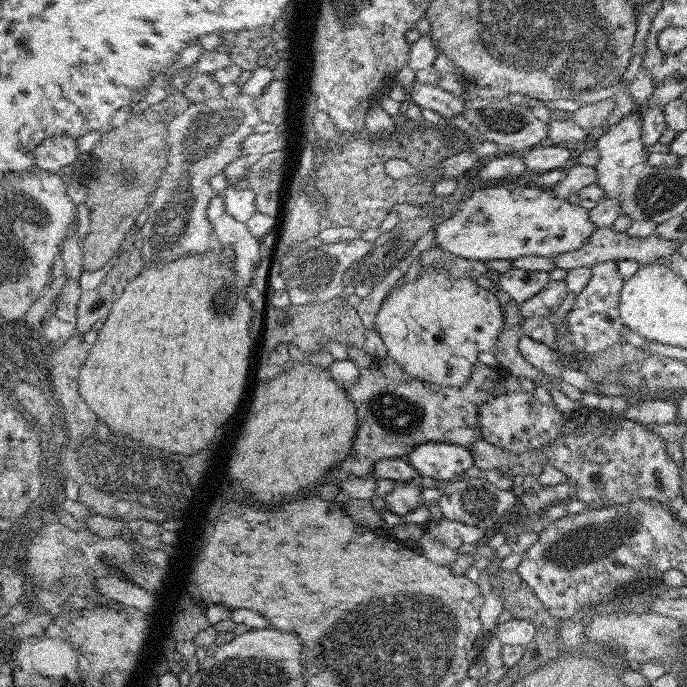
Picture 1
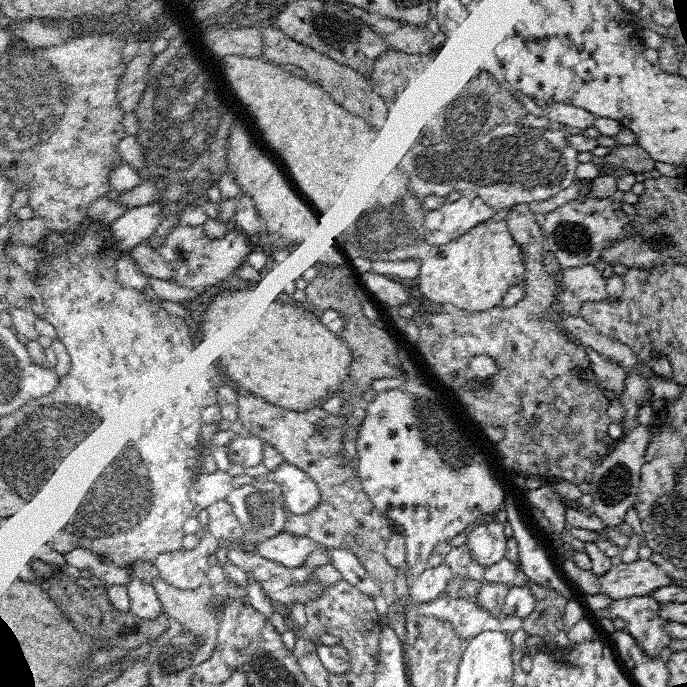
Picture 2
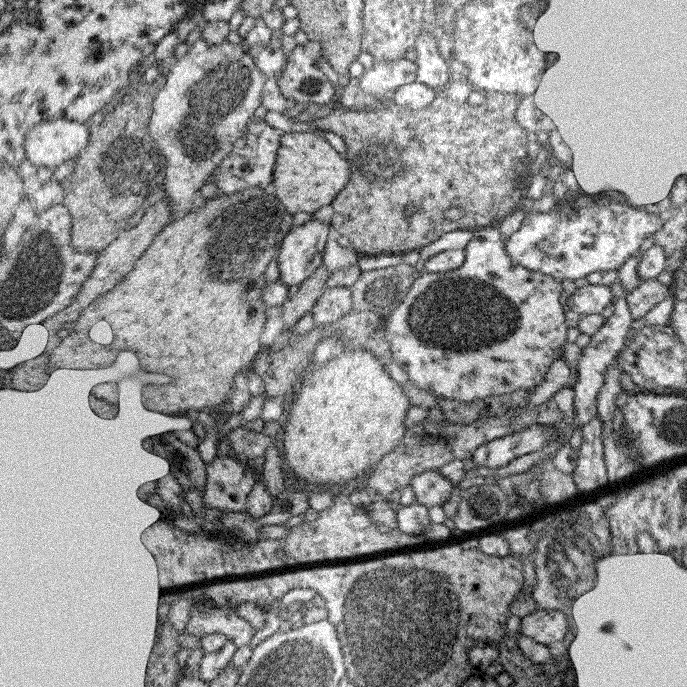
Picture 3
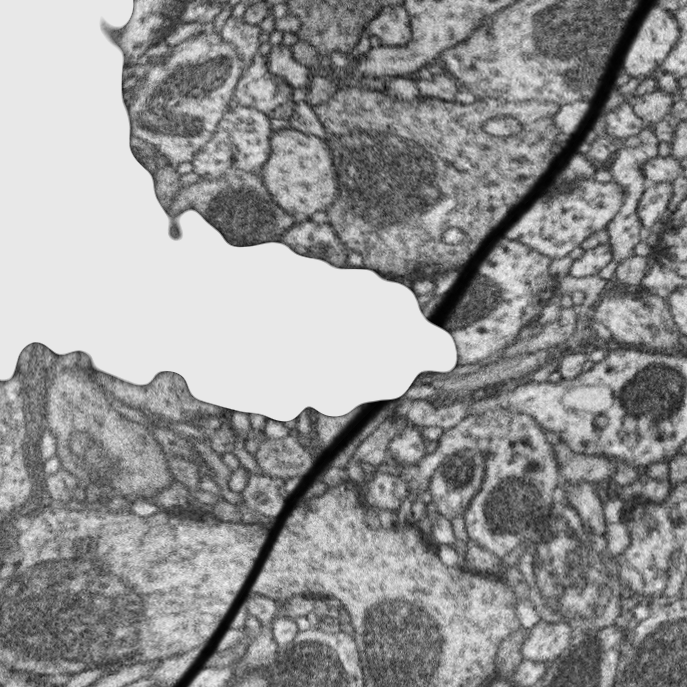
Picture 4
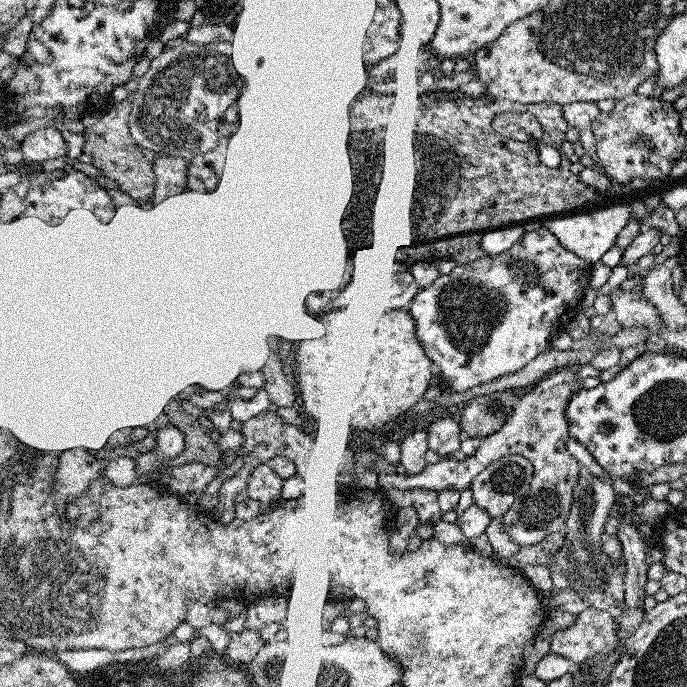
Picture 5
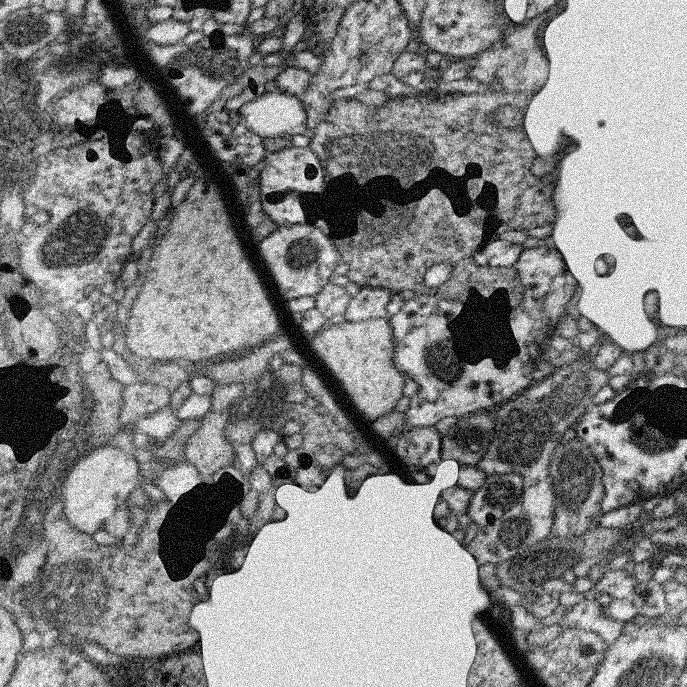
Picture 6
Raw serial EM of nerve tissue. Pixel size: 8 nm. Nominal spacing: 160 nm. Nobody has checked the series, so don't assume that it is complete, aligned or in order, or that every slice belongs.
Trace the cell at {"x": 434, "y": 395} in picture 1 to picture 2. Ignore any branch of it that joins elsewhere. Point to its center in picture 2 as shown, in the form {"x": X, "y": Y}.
{"x": 310, "y": 440}

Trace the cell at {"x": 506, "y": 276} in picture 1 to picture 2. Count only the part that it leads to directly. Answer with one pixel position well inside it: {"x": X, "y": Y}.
{"x": 488, "y": 544}

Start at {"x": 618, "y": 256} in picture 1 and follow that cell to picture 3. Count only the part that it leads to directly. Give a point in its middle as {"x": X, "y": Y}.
{"x": 675, "y": 235}

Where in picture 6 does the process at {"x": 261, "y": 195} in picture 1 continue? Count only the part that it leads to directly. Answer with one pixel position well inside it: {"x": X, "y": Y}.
{"x": 293, "y": 180}

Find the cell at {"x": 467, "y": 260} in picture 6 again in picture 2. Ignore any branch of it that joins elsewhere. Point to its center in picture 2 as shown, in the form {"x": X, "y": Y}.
{"x": 543, "y": 398}

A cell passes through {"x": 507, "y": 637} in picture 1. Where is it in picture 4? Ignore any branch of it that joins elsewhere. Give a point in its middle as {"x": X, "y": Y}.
{"x": 547, "y": 642}

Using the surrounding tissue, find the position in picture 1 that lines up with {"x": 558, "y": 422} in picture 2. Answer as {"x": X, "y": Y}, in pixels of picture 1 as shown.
{"x": 415, "y": 148}

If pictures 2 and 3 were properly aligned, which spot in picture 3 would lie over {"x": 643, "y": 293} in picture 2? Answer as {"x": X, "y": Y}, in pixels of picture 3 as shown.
{"x": 376, "y": 48}

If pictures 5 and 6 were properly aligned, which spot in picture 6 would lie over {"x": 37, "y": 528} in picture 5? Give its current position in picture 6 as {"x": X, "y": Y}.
{"x": 58, "y": 536}

